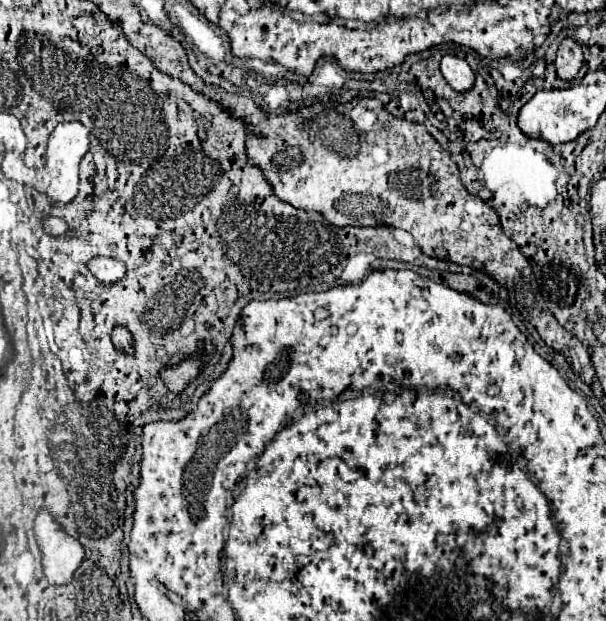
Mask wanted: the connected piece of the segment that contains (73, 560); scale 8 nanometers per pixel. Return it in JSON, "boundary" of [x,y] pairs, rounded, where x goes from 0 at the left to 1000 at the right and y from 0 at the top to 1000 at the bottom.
{"boundary":[[[64,820],[58,833],[58,868],[71,887],[74,929],[124,926],[140,897],[140,884],[78,820]]]}

